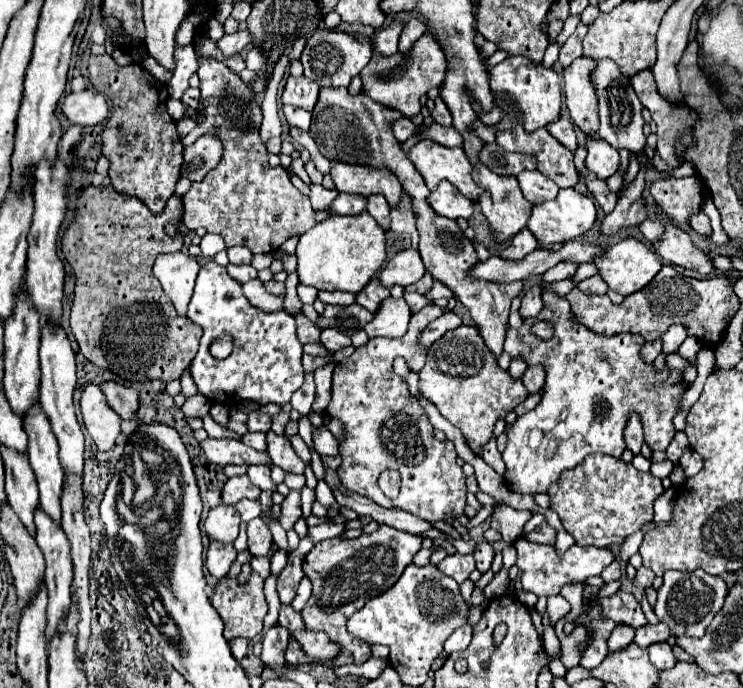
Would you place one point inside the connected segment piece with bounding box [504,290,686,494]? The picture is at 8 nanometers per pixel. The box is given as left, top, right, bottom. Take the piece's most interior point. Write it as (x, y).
(593, 382)

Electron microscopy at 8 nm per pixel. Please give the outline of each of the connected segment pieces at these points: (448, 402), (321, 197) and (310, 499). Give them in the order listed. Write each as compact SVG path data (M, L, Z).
M458 326L428 348L426 366L420 370L420 392L436 404L440 414L462 430L468 446L478 450L490 440L498 418L514 410L528 398L522 380L512 378L508 370L498 366L496 356L488 350L476 326Z
M310 184L310 200L312 200L314 212L326 212L336 194L338 194L338 190L326 190L320 184Z
M304 486L300 492L302 492L302 518L310 518L312 504L316 502L316 490Z

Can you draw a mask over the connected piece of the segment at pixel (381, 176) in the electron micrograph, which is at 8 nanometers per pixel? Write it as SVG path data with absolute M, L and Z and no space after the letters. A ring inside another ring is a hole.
M332 162L330 176L340 192L350 194L384 194L390 206L400 202L402 186L390 170L372 170L372 166L348 166L346 162Z

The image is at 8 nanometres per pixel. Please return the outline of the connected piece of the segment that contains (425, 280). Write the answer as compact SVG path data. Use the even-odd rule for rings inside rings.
M424 274L416 284L412 284L412 286L406 286L404 290L406 292L418 292L418 294L426 294L430 288L432 288L432 282L434 282L434 278L430 276L430 274Z

